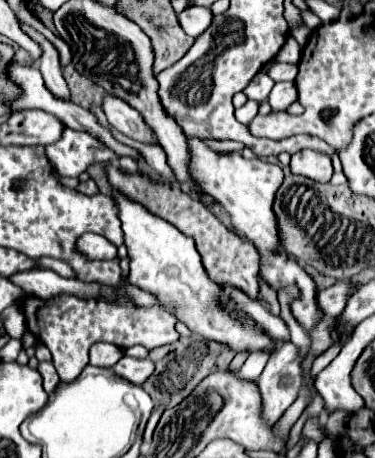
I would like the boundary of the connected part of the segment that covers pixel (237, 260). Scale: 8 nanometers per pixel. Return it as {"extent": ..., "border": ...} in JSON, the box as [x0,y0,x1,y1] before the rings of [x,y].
{"extent":[108,166,260,300],"border":[[[110,166],[108,170],[108,180],[112,184],[114,190],[118,190],[120,194],[124,194],[126,198],[130,198],[132,202],[138,202],[142,206],[148,208],[148,212],[160,216],[162,220],[170,222],[172,226],[176,226],[182,234],[194,238],[196,242],[196,250],[202,256],[202,264],[208,272],[208,276],[224,286],[224,288],[236,288],[242,290],[246,296],[250,296],[252,300],[260,300],[260,284],[258,284],[258,252],[256,248],[244,240],[242,236],[238,236],[234,230],[226,228],[202,202],[198,202],[196,198],[184,194],[178,186],[164,186],[164,184],[154,184],[148,178],[140,176],[140,174],[122,174],[118,168]]]}

